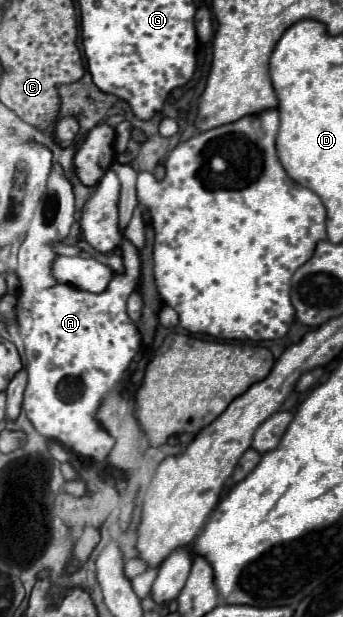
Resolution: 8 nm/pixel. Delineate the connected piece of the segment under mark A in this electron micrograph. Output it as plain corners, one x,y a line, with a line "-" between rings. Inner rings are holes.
107,170
81,208
79,218
83,238
89,246
101,254
113,252
115,248
121,250
125,272
113,274
105,292
93,294
69,288
69,284
55,284
29,296
21,296
17,302
17,322
19,334
23,336
27,356
25,366
29,374
23,410
39,434
59,440
73,452
95,462
103,462
115,444
95,420
95,412
105,394
125,376
131,360
141,348
141,332
125,310
129,294
139,288
141,260
137,248
123,238
117,204
119,178

